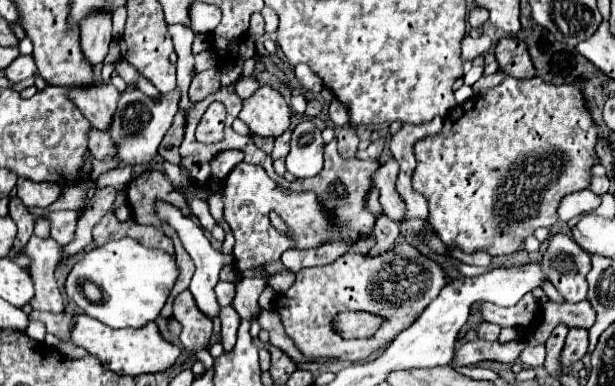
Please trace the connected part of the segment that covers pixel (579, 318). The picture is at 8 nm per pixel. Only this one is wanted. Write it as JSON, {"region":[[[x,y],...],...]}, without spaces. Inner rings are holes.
{"region":[[[585,300],[571,304],[571,302],[545,302],[541,304],[541,320],[539,326],[535,328],[535,334],[531,342],[545,342],[551,330],[559,324],[567,324],[569,328],[581,326],[581,328],[591,328],[595,324],[595,310],[591,304]]]}

